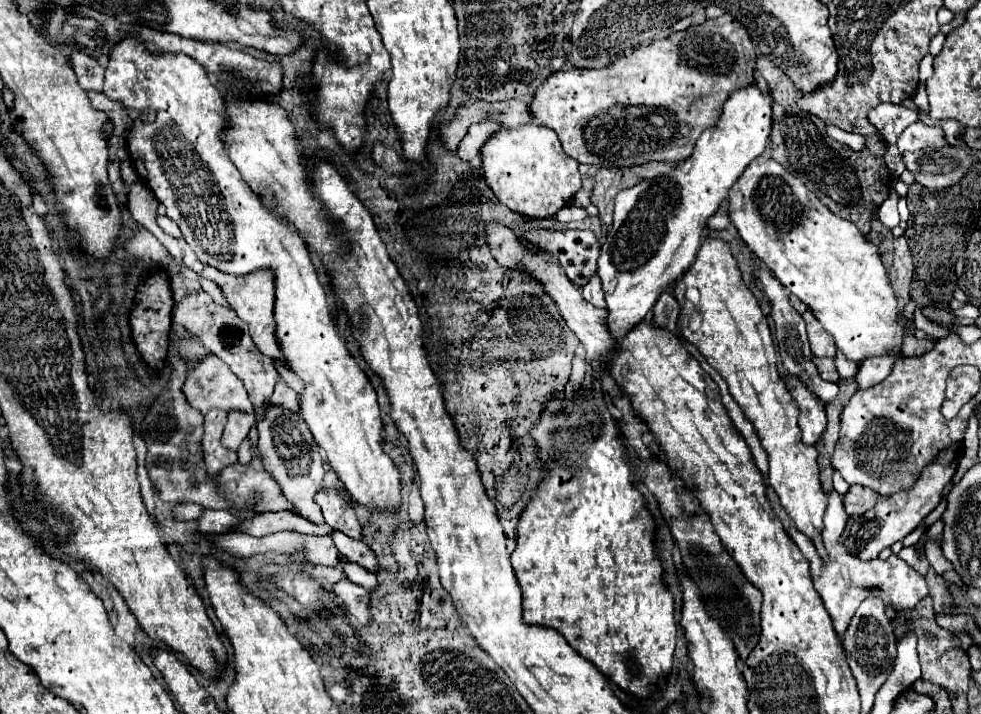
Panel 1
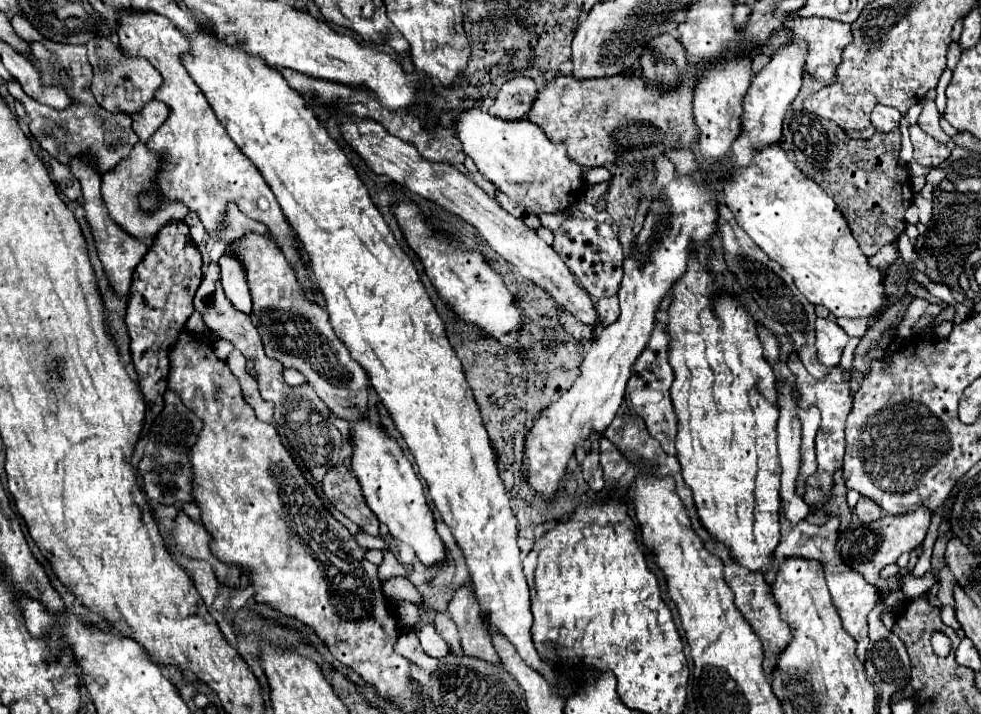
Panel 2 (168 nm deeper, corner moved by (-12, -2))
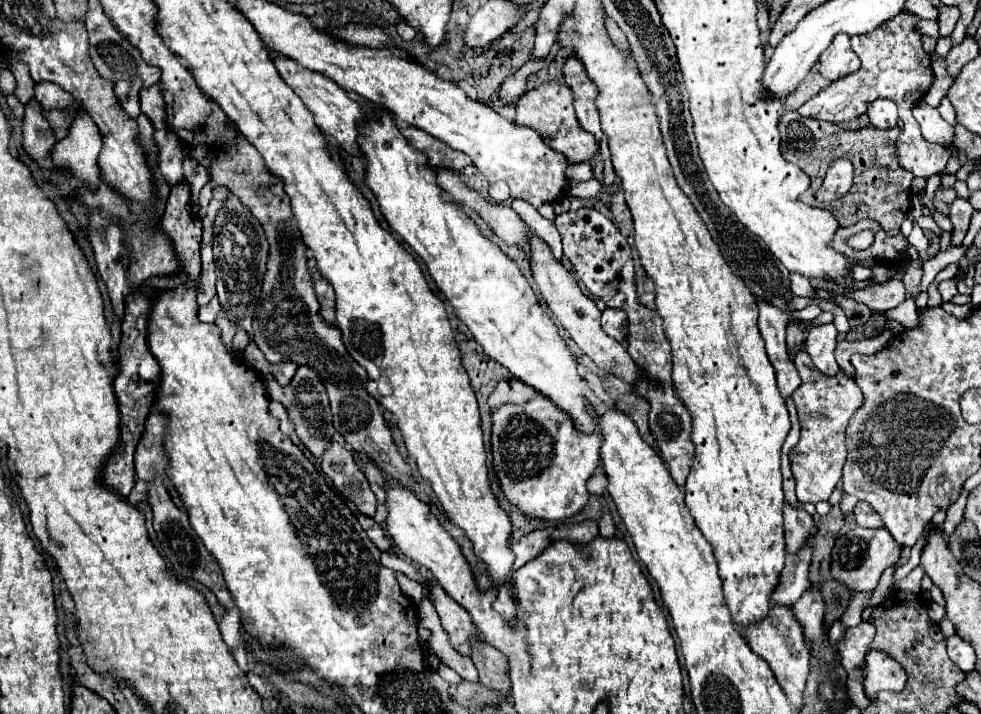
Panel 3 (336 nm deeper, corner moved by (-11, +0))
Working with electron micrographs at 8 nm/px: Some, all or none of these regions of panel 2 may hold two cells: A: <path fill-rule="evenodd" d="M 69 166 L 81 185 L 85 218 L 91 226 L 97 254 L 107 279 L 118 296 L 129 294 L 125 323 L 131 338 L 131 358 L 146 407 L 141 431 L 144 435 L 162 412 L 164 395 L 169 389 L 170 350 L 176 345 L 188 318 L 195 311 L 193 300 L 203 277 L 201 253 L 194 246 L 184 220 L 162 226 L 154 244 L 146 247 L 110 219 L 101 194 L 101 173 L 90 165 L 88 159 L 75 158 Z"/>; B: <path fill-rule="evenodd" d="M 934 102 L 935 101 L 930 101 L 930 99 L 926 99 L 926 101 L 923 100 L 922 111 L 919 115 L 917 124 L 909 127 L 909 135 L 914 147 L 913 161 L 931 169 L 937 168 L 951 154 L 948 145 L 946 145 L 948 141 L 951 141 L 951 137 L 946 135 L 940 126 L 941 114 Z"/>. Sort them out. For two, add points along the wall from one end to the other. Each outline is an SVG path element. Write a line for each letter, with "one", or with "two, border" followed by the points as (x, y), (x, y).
A: two, border (149, 247), (133, 270), (129, 293)
B: two, border (916, 124), (936, 140), (945, 144)

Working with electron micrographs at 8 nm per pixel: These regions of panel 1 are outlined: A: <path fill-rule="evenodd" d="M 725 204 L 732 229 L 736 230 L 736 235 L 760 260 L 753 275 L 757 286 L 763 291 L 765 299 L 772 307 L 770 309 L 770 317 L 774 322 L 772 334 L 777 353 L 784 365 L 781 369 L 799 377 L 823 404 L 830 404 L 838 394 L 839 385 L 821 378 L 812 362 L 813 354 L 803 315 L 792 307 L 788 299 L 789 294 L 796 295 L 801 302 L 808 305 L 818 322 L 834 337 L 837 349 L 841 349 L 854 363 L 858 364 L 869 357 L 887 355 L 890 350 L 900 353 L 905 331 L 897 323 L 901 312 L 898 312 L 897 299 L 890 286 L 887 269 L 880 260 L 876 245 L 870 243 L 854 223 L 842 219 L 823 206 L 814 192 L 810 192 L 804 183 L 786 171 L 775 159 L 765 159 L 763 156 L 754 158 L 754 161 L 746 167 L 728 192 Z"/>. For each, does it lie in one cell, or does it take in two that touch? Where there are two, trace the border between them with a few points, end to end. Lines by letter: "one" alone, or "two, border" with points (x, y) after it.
A: two, border (760, 263), (762, 262), (768, 267), (789, 293)

